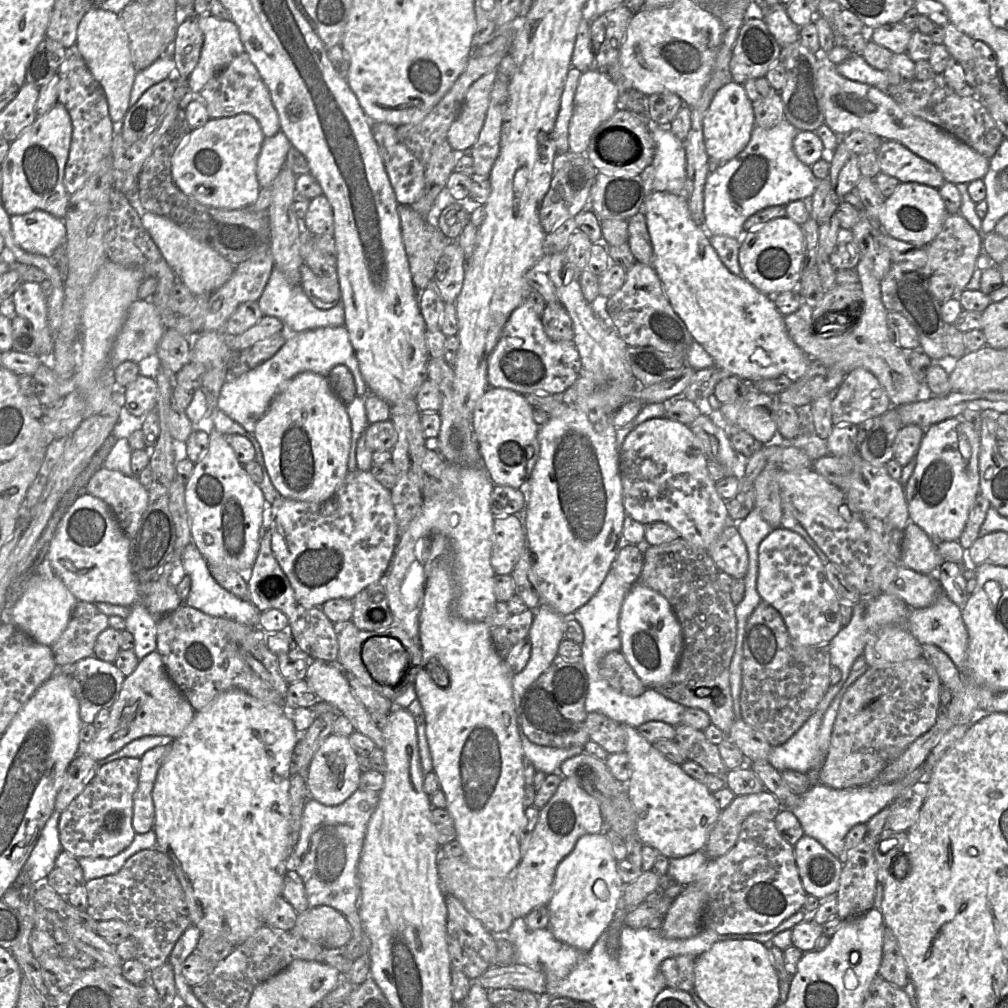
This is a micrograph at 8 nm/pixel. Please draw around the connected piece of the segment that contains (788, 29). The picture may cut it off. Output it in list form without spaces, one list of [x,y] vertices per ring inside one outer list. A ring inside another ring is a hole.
[[[778,3],[759,13],[769,31],[780,47],[794,43],[800,39],[799,27],[788,17],[786,6]]]

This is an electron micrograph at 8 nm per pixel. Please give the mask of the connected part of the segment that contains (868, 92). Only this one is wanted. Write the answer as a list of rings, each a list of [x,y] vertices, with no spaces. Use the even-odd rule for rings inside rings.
[[[822,59],[817,72],[826,125],[836,134],[846,135],[853,130],[875,134],[883,140],[895,140],[913,153],[934,164],[945,181],[954,184],[983,179],[990,159],[979,154],[949,132],[902,109],[887,93],[868,84],[856,82],[840,75],[836,65]]]

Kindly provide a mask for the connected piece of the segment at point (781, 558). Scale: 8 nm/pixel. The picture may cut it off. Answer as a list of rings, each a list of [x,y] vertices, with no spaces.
[[[773,529],[758,548],[757,592],[781,615],[790,637],[801,645],[829,643],[840,631],[841,600],[828,582],[824,565],[796,532]]]

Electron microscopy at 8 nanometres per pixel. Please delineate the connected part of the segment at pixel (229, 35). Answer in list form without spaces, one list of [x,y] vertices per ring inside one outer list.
[[[197,15],[203,33],[198,64],[188,78],[190,91],[199,94],[205,85],[233,59],[245,52],[238,27],[232,20]]]

